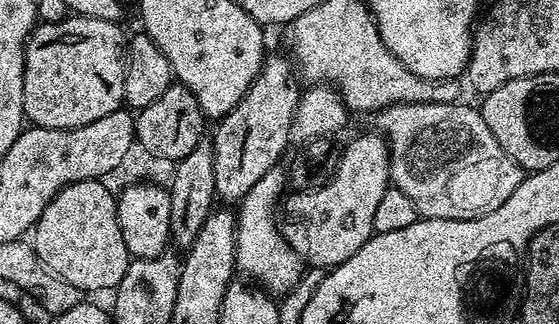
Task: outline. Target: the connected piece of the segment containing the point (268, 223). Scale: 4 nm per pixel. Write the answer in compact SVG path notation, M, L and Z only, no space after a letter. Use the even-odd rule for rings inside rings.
M283 176L275 177L271 178L271 181L273 180L272 190L265 197L263 188L257 187L251 189L248 196L238 202L236 267L241 274L245 273L245 275L243 274L245 278L259 283L269 294L284 295L300 281L306 265L301 254L295 248L292 250L288 246L286 238L280 237L277 241L272 241L272 237L276 237L280 233L279 227L276 226L276 213L278 217L278 206L286 193L285 178Z

